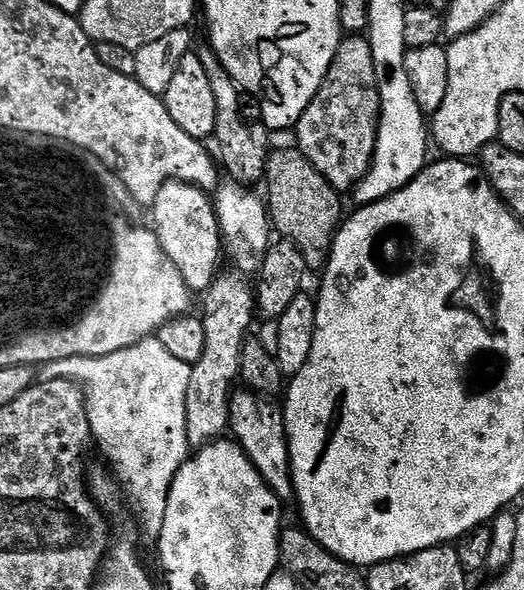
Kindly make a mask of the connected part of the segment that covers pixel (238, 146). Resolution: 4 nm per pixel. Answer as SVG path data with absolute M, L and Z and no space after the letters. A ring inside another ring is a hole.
M203 44L203 47L198 47L197 53L209 78L209 85L213 88L213 101L217 106L213 142L219 145L218 157L221 159L222 169L223 166L227 169L226 177L230 181L240 184L262 183L267 171L269 154L255 154L253 130L251 126L247 127L247 122L243 119L243 106L239 103L241 91L210 45ZM221 157L223 157L223 162Z

